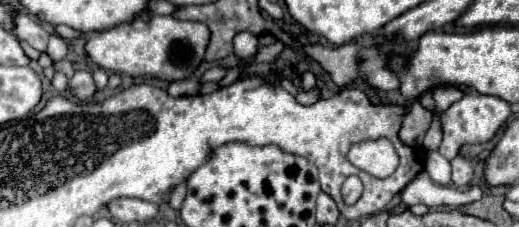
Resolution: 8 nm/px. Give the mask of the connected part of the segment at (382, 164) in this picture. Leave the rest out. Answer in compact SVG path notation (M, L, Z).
M384 138L354 144L348 152L348 160L376 178L386 178L398 168L398 154Z

